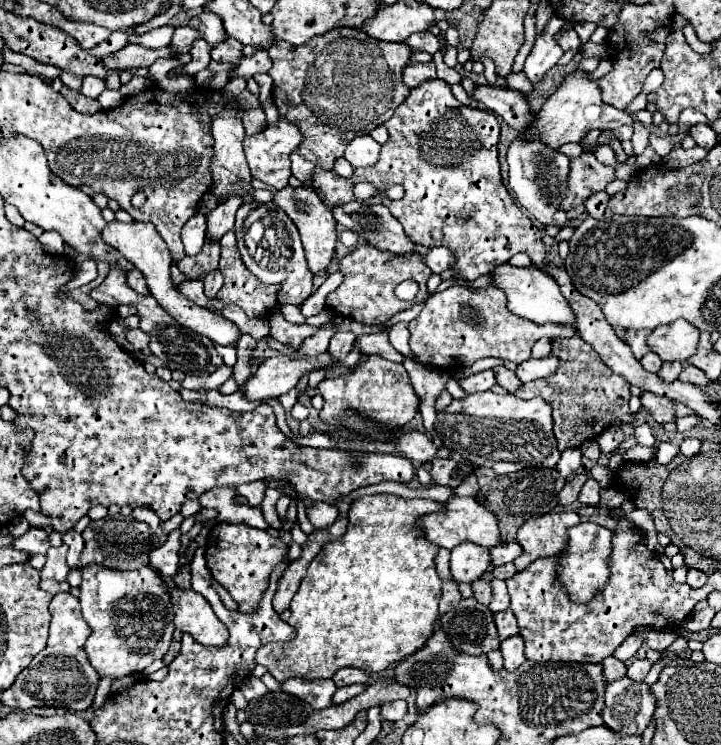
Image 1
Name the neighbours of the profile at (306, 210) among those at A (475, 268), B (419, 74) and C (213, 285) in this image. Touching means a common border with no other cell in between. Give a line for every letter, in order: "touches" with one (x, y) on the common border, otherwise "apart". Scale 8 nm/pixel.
A: touches (321, 198)
B: apart
C: apart

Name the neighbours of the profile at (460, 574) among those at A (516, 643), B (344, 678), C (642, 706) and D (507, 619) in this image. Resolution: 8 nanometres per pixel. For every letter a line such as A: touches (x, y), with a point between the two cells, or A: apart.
A: apart
B: apart
C: apart
D: apart

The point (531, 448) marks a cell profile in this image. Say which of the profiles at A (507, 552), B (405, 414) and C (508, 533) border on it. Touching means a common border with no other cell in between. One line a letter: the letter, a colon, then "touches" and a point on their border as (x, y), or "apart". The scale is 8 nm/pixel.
A: apart
B: apart
C: touches (537, 467)

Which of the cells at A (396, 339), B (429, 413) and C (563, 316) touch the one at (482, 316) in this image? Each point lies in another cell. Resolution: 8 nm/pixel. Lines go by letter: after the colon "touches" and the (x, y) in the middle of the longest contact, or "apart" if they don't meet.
A: touches (408, 341)
B: touches (432, 367)
C: touches (527, 318)

